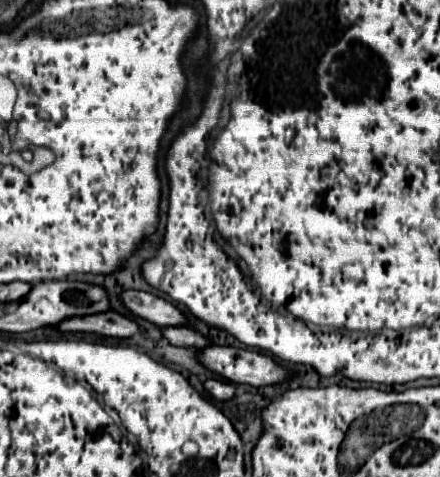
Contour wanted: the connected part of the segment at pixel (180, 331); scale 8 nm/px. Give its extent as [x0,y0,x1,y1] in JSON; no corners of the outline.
[161,327,209,349]

